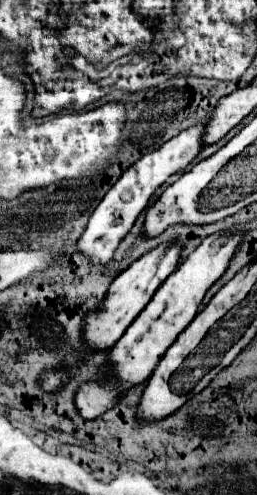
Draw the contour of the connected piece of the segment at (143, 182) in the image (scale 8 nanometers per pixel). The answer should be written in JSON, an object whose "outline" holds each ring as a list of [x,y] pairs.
{"outline":[[[204,121],[196,123],[194,127],[190,127],[188,131],[182,131],[180,135],[176,135],[176,139],[166,141],[160,149],[146,153],[142,159],[138,159],[132,167],[128,167],[128,171],[116,181],[116,185],[106,193],[106,197],[100,201],[100,205],[96,207],[96,211],[90,217],[90,223],[82,235],[82,239],[78,241],[78,249],[94,263],[98,265],[106,265],[118,243],[124,239],[124,235],[130,231],[130,227],[134,225],[136,217],[142,213],[142,209],[148,205],[148,199],[152,197],[152,193],[174,173],[178,173],[180,169],[184,169],[198,153],[200,153],[200,139],[202,139],[202,131],[204,131]]]}

